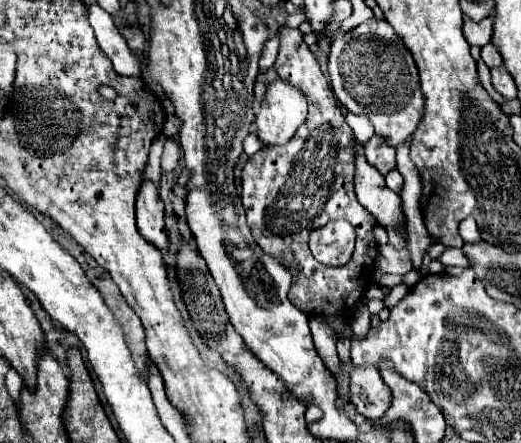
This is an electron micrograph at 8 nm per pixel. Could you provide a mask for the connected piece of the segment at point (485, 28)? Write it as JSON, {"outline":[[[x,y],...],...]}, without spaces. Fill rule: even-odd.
{"outline":[[[465,19],[465,27],[463,27],[463,33],[465,33],[465,39],[469,41],[469,45],[487,45],[489,39],[491,39],[491,31],[493,31],[493,23],[491,19],[483,19],[479,23],[473,23],[471,19]]]}

